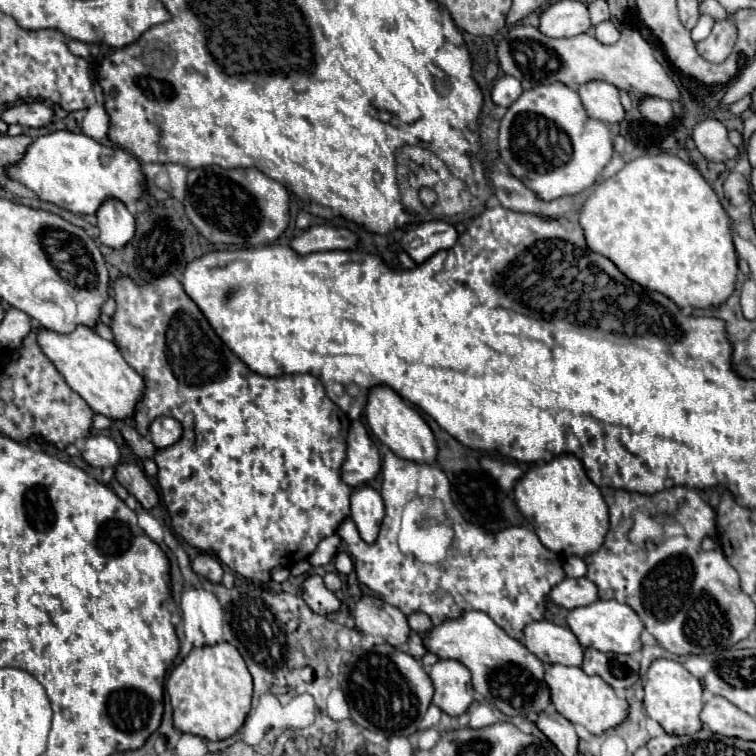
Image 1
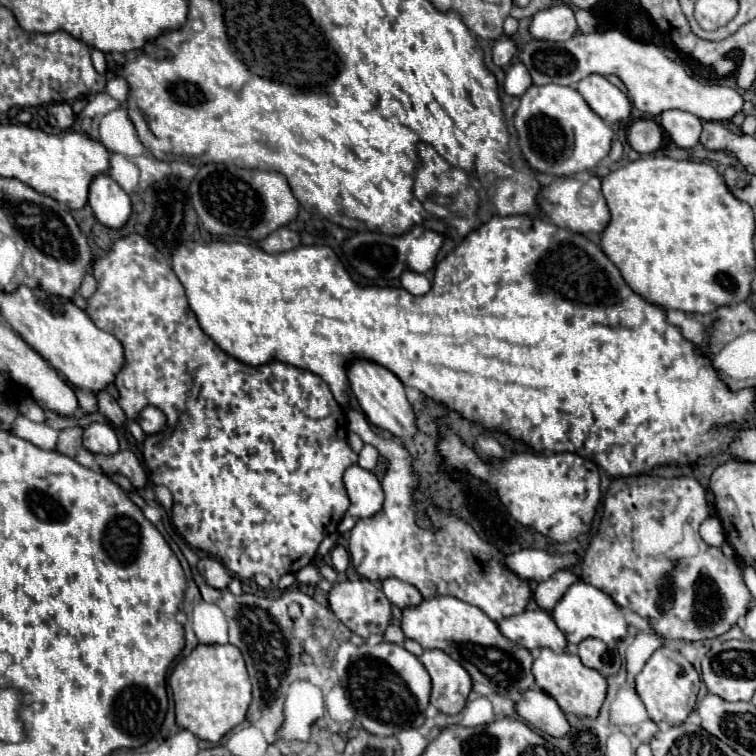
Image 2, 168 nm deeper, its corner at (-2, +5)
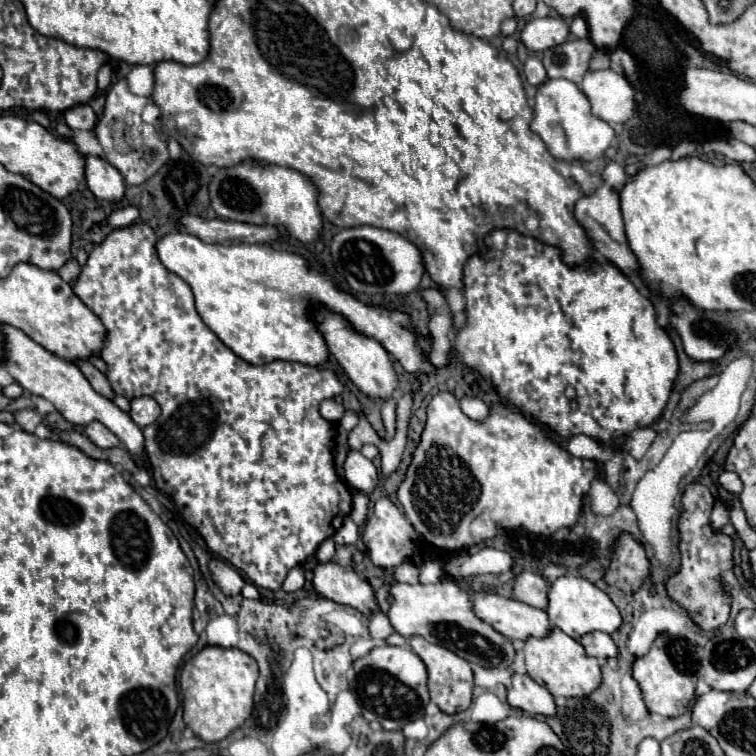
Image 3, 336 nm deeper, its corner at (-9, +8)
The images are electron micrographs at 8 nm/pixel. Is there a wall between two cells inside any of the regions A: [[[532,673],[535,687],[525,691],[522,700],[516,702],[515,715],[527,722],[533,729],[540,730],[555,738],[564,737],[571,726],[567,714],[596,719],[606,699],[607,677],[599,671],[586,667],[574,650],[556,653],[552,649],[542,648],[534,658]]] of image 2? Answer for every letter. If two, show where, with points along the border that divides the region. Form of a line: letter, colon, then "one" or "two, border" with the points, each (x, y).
A: two, border (535, 686), (539, 686), (549, 694), (566, 714)

